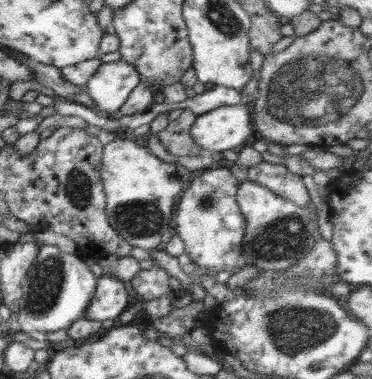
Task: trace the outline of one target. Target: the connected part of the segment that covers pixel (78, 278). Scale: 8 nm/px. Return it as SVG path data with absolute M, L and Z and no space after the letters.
M39 244L38 258L34 260L34 264L23 279L23 296L20 298L17 312L19 326L25 333L34 330L38 332L56 332L62 328L67 330L72 322L85 316L86 308L92 302L98 284L98 278L78 255L60 252L56 246L46 246L46 244Z

